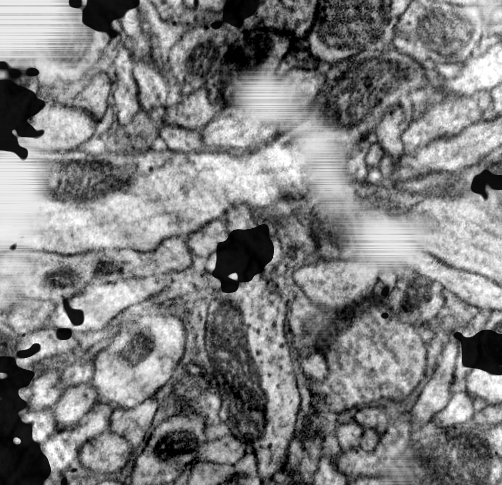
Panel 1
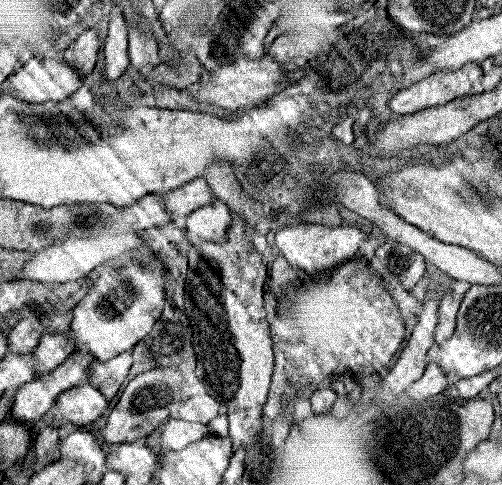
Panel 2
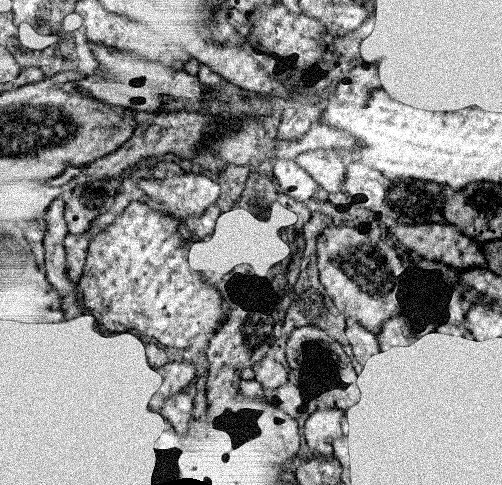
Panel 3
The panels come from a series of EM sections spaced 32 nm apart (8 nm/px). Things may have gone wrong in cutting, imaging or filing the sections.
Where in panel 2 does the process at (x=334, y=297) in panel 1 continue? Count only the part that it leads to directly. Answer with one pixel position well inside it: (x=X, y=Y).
(x=317, y=250)

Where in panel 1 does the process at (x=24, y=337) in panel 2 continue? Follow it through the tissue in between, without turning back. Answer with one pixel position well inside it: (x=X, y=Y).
(x=47, y=390)

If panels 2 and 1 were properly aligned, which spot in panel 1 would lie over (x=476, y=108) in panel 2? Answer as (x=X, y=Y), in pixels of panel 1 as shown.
(x=488, y=136)

